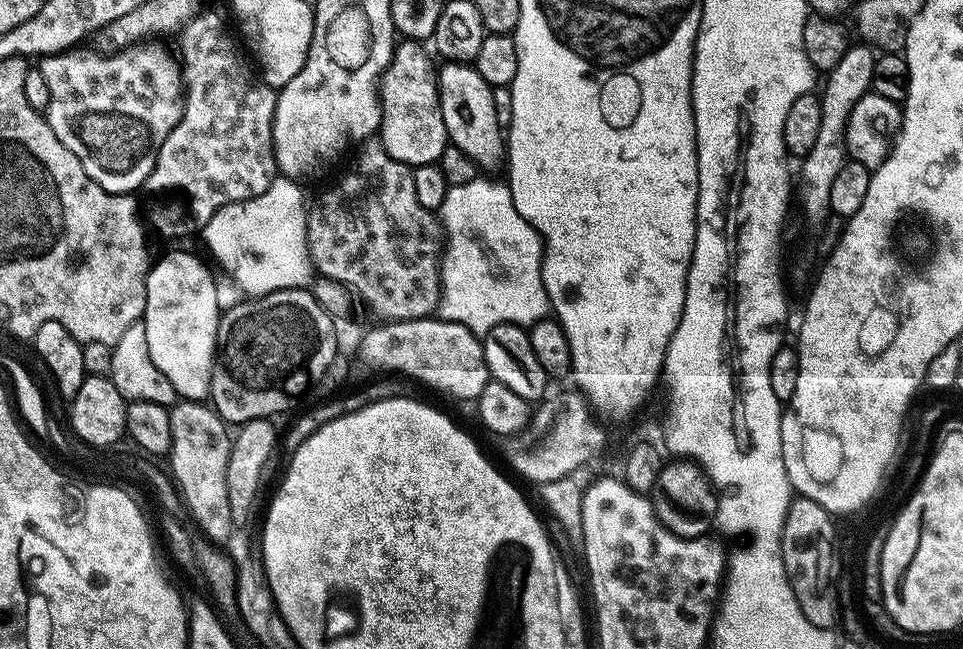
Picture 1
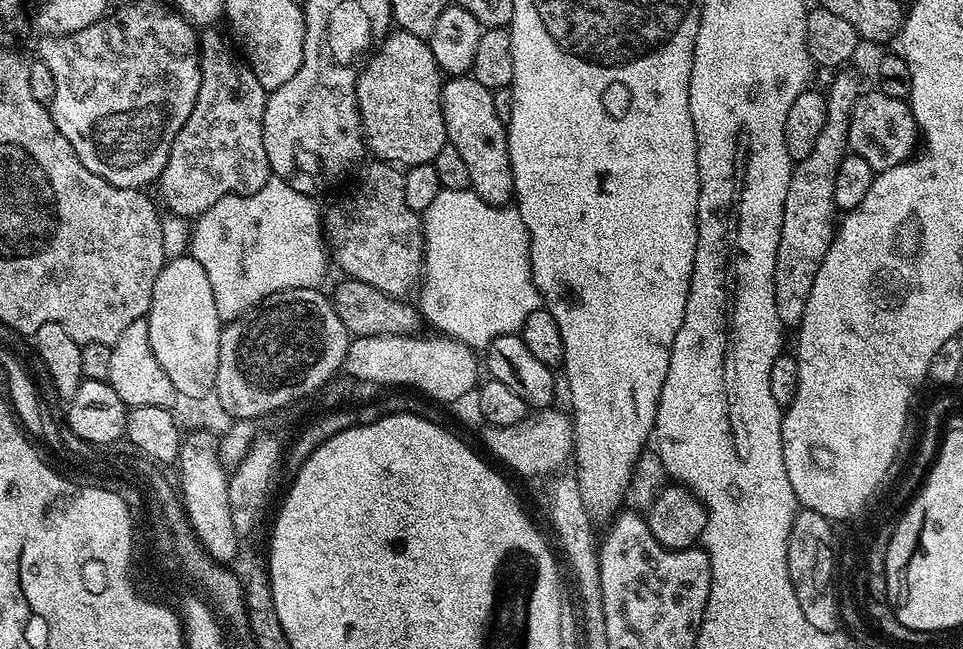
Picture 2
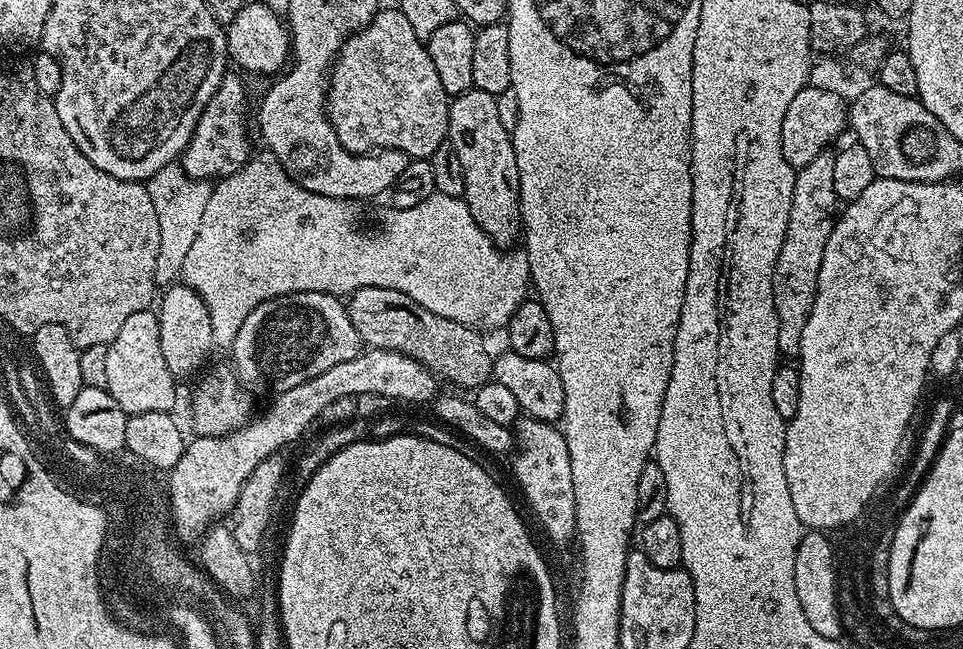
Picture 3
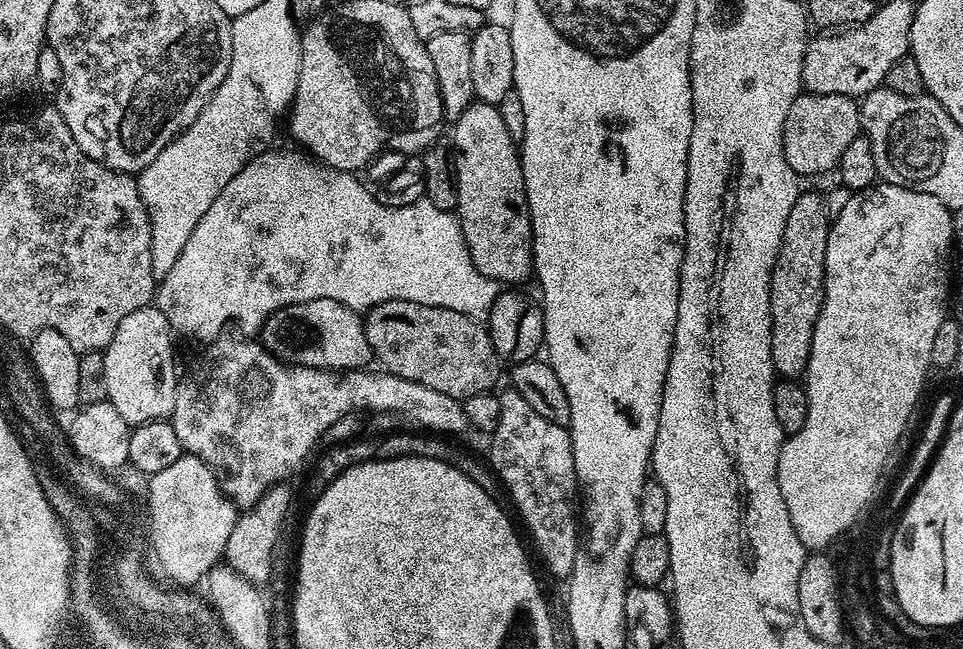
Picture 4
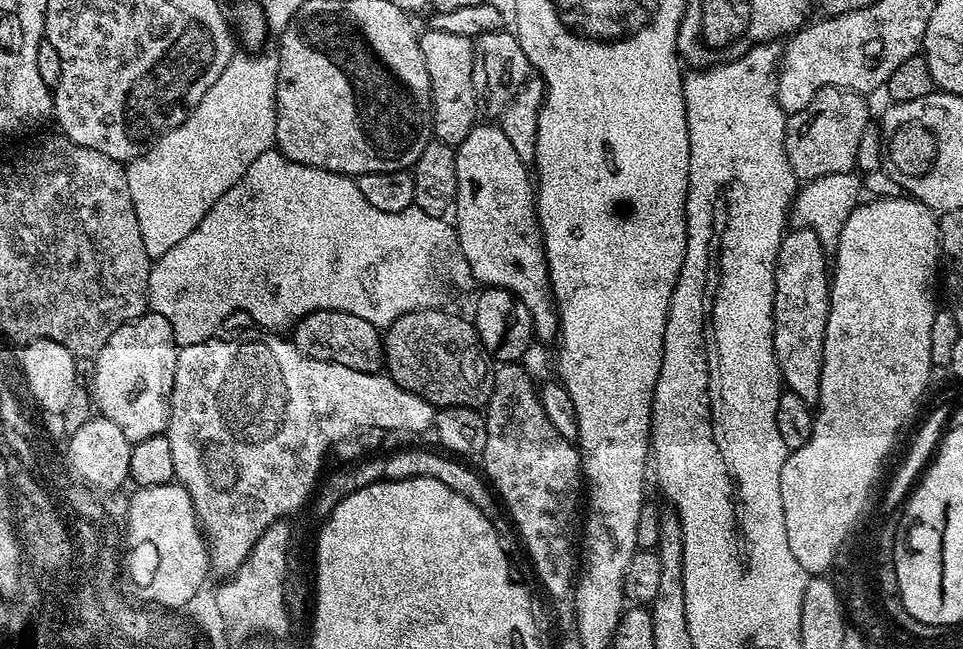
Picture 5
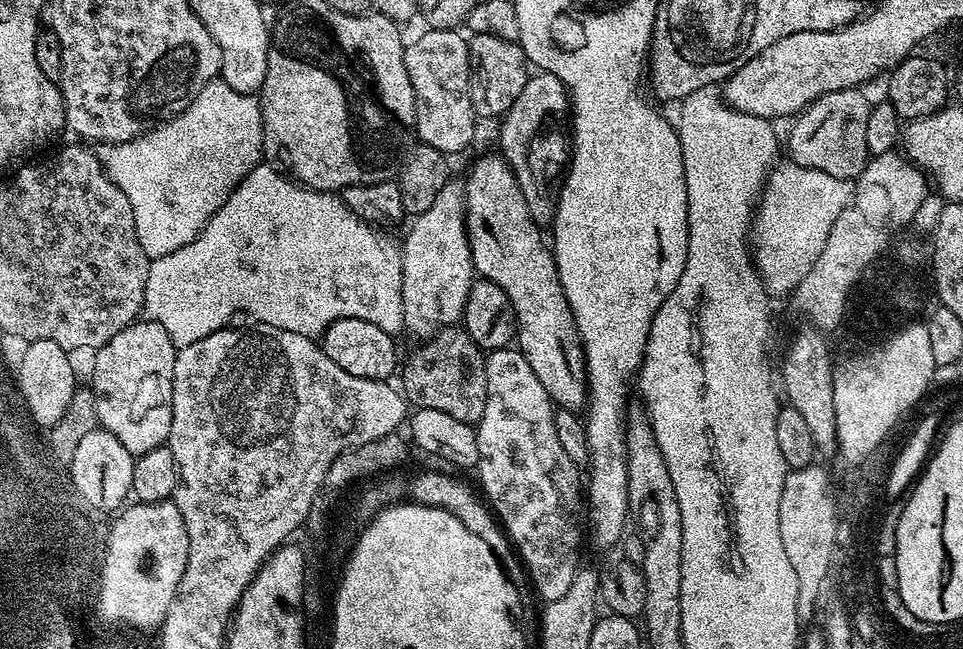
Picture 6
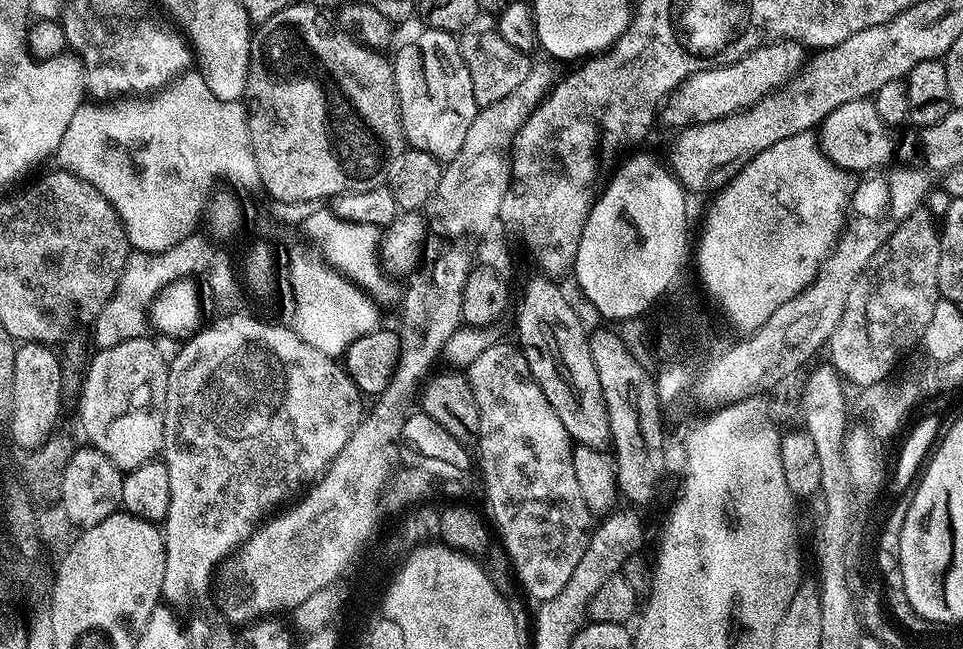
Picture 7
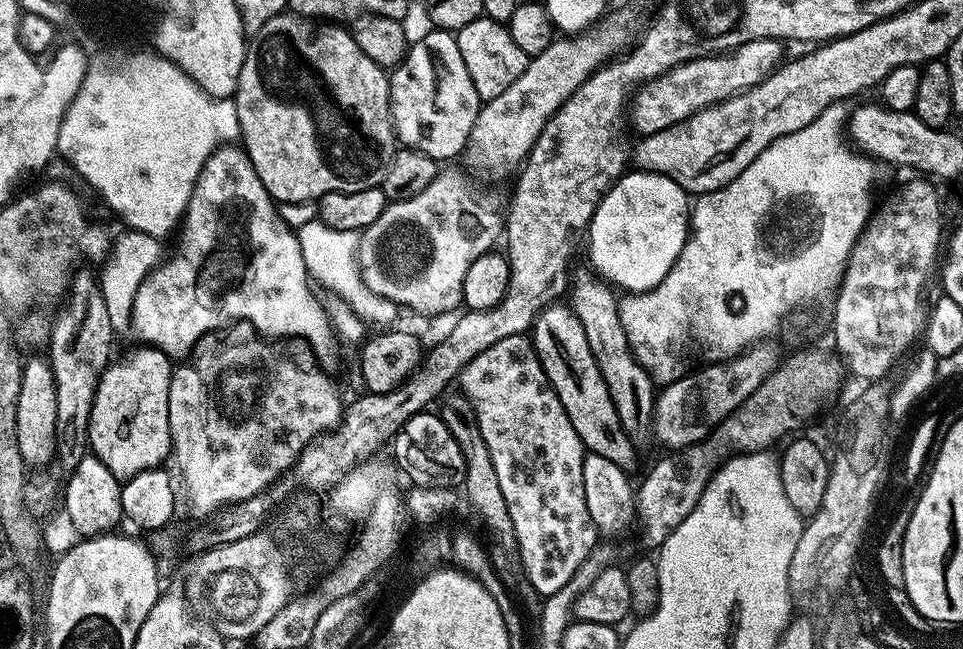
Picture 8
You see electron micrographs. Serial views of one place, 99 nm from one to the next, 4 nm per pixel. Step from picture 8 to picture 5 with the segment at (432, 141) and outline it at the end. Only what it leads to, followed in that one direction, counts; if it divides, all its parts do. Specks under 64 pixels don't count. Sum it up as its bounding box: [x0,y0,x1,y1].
[420,30,478,145]

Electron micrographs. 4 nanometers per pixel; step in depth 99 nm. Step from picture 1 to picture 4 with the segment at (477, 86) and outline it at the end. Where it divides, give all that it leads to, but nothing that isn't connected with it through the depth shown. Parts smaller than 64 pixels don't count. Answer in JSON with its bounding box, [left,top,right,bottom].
[451,102,533,286]

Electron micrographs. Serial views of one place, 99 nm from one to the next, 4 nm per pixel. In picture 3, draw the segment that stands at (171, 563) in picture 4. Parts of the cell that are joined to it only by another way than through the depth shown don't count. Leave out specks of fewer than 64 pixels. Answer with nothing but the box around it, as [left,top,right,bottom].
[166,347,438,541]

